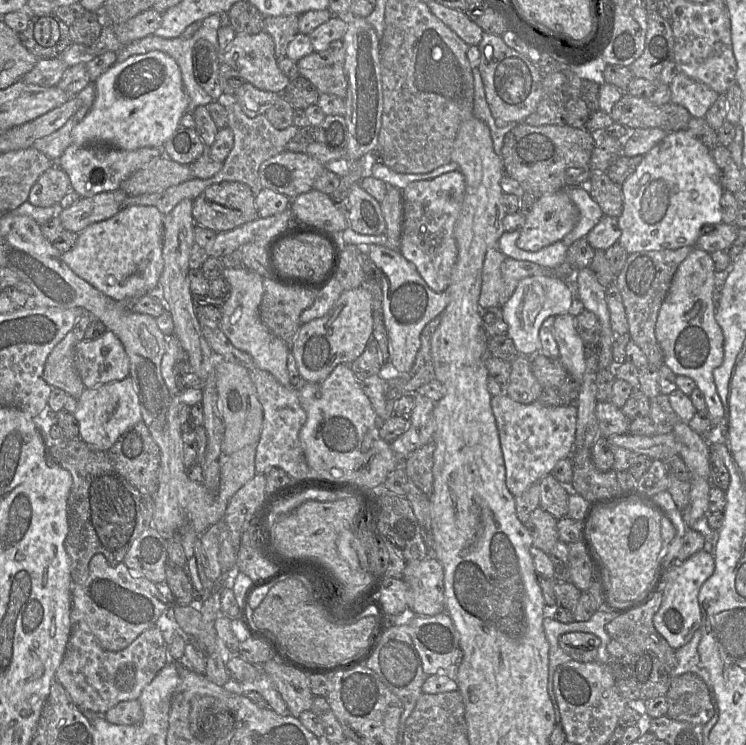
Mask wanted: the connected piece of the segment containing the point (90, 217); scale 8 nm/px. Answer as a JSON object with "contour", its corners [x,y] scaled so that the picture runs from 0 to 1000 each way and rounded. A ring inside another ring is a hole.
{"contour":[[[162,254],[135,258],[83,281],[79,294],[87,309],[106,313],[123,299],[146,294],[165,278],[170,260]]]}

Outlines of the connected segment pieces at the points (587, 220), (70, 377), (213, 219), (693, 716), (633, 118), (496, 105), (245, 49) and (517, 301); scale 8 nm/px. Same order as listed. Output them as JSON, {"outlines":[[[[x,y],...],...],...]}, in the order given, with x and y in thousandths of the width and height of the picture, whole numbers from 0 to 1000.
{"outlines":[[[[786,250],[763,251],[759,256],[776,282],[775,298],[768,309],[753,321],[759,330],[764,330],[772,322],[784,319],[810,290],[810,286],[794,266]]],[[[95,443],[64,477],[58,509],[70,519],[87,525],[105,536],[114,518],[99,489],[103,454]]],[[[299,243],[286,246],[259,268],[257,290],[261,302],[265,301],[292,313],[311,309],[327,299],[339,297],[346,293],[342,262],[338,254],[324,244]]],[[[932,903],[899,911],[893,930],[893,961],[902,966],[944,974],[958,958],[958,941],[944,913]]],[[[835,125],[818,152],[824,165],[845,176],[855,172],[885,172],[894,179],[918,173],[926,154],[914,141],[897,137],[875,140],[870,132]]],[[[647,44],[641,64],[643,70],[641,91],[664,166],[676,170],[682,164],[702,164],[702,160],[718,148],[721,138],[729,132],[720,85],[680,62],[672,47]]],[[[357,42],[340,47],[316,46],[306,64],[298,70],[296,81],[318,95],[328,110],[353,122],[377,125],[389,110],[374,93],[367,55]]],[[[716,369],[698,374],[685,399],[673,411],[673,423],[681,436],[680,448],[688,456],[696,475],[713,479],[724,474],[725,458],[723,443],[728,431],[737,424],[765,420],[772,412],[772,395],[767,374],[753,374],[745,369]]]]}

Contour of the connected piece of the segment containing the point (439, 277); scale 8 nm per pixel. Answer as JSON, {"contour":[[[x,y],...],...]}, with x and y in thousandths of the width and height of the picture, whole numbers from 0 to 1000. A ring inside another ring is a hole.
{"contour":[[[617,230],[595,232],[579,242],[555,243],[539,255],[540,303],[536,338],[551,352],[582,392],[601,385],[614,344],[609,303],[623,262],[623,239]]]}

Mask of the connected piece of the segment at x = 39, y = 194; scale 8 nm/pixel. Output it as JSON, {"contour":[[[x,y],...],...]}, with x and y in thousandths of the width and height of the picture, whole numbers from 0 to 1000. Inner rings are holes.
{"contour":[[[70,223],[46,246],[38,270],[48,278],[71,278],[97,256],[91,235],[80,224]]]}

